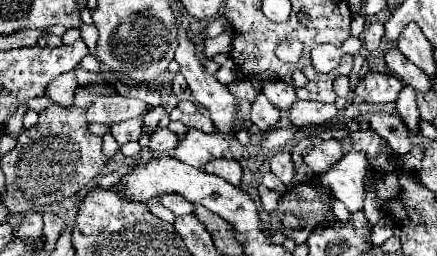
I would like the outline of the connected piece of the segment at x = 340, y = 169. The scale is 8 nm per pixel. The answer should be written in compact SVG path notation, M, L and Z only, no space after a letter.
M350 152L328 172L318 176L320 186L332 190L332 194L344 202L350 212L362 210L364 202L364 174L368 170L364 152Z

